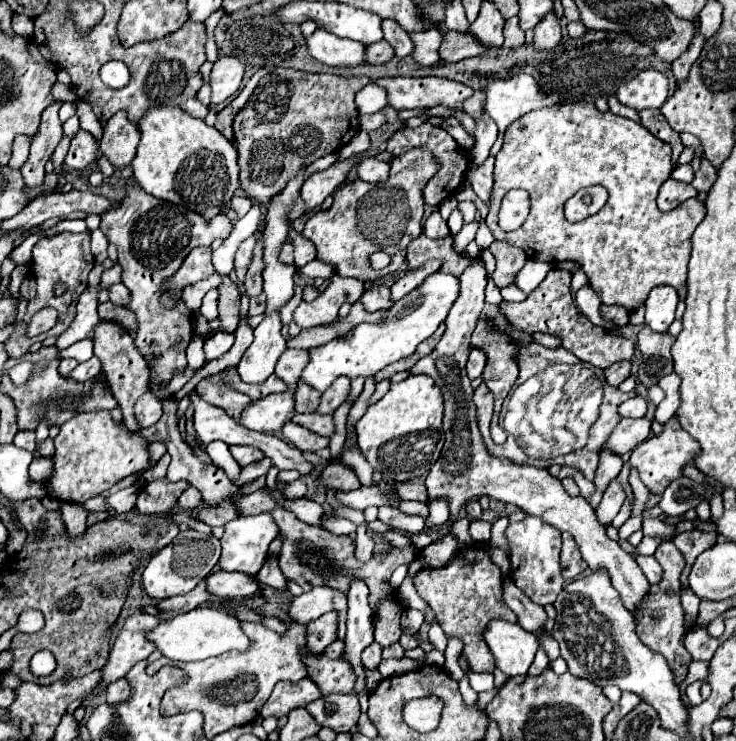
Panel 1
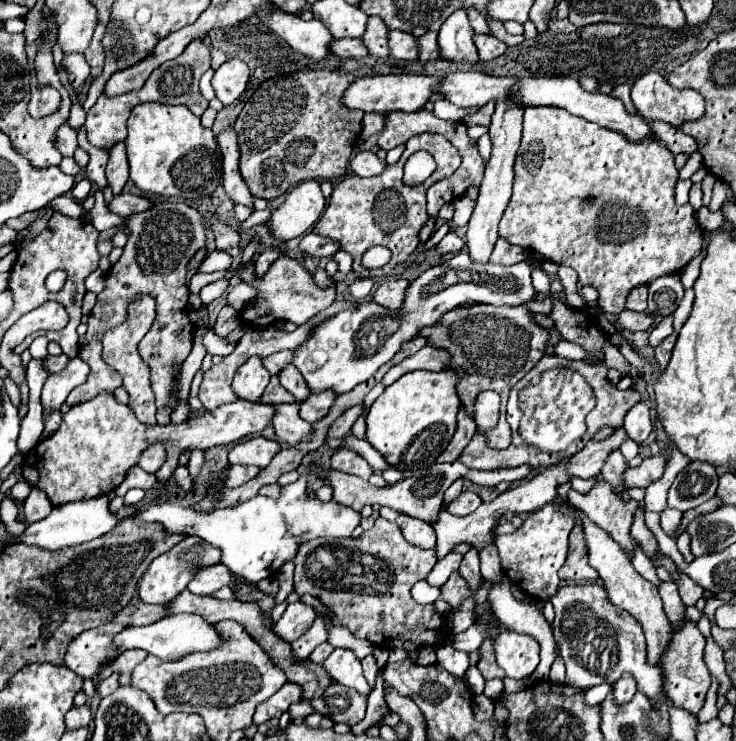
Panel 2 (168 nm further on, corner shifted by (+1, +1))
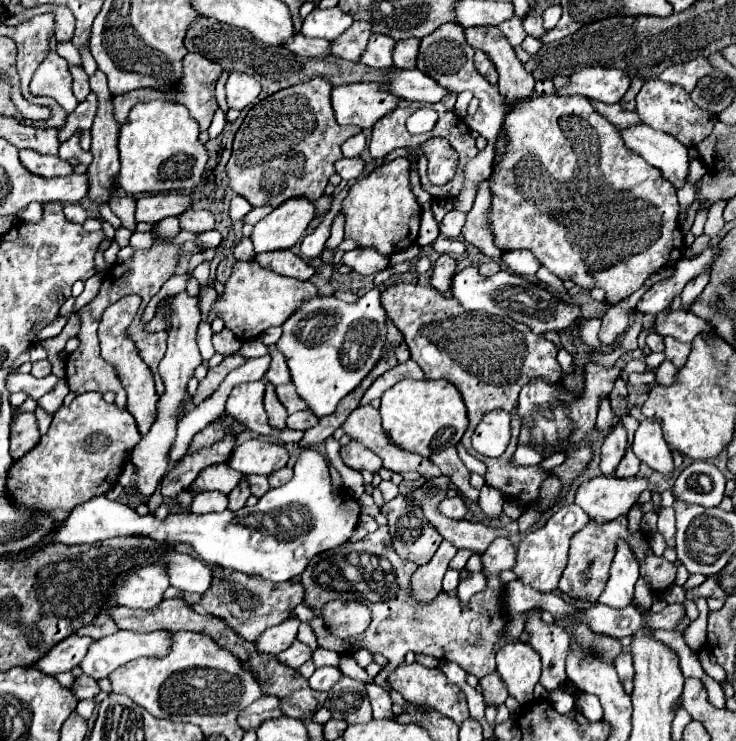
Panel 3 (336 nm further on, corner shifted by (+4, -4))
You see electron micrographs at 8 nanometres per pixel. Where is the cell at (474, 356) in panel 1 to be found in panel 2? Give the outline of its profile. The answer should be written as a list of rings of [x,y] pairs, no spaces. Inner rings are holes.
[[[411,371],[389,385],[371,405],[367,415],[367,441],[385,455],[391,467],[403,473],[415,473],[431,467],[449,445],[459,413],[455,371]]]

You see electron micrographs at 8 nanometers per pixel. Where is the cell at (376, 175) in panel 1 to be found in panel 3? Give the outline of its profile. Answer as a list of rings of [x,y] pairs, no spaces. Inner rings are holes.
[[[342,158],[334,164],[336,172],[342,176],[342,180],[350,182],[350,180],[356,180],[362,176],[364,172],[364,160],[362,158]]]

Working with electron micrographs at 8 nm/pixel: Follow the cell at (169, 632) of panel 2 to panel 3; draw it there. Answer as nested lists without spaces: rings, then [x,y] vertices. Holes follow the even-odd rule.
[[[120,630],[112,636],[106,636],[106,638],[100,638],[100,640],[94,640],[92,646],[88,648],[88,654],[86,658],[82,660],[80,668],[84,670],[86,676],[92,676],[94,680],[102,680],[102,678],[108,678],[116,668],[120,668],[122,664],[130,662],[130,660],[136,660],[140,656],[146,656],[146,658],[164,658],[168,654],[168,648],[172,648],[172,636],[170,632],[148,632],[148,634],[136,634],[136,632],[128,632],[128,630]]]

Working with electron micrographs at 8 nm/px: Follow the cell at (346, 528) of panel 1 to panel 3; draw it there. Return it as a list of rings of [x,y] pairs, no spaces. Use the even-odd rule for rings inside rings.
[[[306,448],[302,450],[298,462],[294,464],[294,476],[290,482],[286,482],[280,488],[268,490],[254,506],[244,506],[236,512],[224,510],[224,512],[210,512],[210,514],[194,514],[194,512],[172,512],[164,520],[158,520],[156,514],[148,512],[146,516],[136,514],[130,506],[122,502],[112,502],[106,496],[96,496],[84,504],[78,504],[68,518],[50,532],[52,544],[66,544],[66,546],[76,546],[76,544],[92,544],[116,536],[148,536],[160,544],[184,544],[192,548],[202,562],[208,566],[220,566],[220,568],[232,568],[238,572],[244,572],[248,576],[262,576],[266,580],[274,583],[286,582],[294,576],[300,576],[306,564],[314,554],[320,554],[324,550],[336,548],[344,544],[352,530],[356,528],[360,508],[352,496],[346,492],[332,492],[330,486],[330,474],[324,458],[312,450]]]

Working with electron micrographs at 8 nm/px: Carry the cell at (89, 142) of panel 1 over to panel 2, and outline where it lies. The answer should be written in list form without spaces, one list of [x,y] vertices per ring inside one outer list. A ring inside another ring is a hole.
[[[65,123],[57,129],[55,133],[55,147],[65,155],[65,157],[71,157],[73,151],[77,149],[77,133]]]

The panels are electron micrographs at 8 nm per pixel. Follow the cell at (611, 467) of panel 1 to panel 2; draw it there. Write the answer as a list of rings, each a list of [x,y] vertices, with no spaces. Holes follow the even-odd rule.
[[[599,475],[597,477],[597,485],[587,493],[587,495],[575,495],[575,491],[569,491],[569,501],[579,509],[579,511],[583,511],[595,525],[599,525],[603,531],[607,531],[619,545],[621,545],[621,549],[625,551],[625,555],[631,559],[633,557],[633,551],[635,551],[635,547],[639,545],[633,537],[631,537],[631,525],[633,525],[633,515],[635,515],[635,511],[637,511],[637,507],[639,507],[639,503],[633,499],[628,502],[623,499],[619,499],[613,491],[611,491],[611,485],[607,485],[605,481],[603,481],[603,477]]]

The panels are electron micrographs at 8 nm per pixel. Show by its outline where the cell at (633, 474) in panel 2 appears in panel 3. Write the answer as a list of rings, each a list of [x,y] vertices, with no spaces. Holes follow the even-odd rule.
[[[598,476],[586,480],[576,490],[574,502],[598,524],[628,514],[638,496],[650,488],[648,478],[616,478]]]

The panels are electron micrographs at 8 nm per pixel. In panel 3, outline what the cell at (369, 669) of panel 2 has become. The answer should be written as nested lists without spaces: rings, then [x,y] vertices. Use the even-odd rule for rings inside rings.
[[[368,682],[366,684],[366,692],[368,692],[368,700],[372,704],[372,714],[374,718],[394,718],[392,714],[392,700],[390,700],[390,694],[380,688],[378,684],[372,684]]]

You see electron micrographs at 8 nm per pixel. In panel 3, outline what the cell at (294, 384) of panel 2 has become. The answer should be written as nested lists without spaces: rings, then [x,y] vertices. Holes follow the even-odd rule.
[[[270,346],[270,356],[272,356],[272,364],[270,364],[270,368],[268,368],[266,378],[268,378],[274,386],[290,384],[290,382],[292,382],[292,376],[288,376],[288,366],[286,366],[284,356],[282,356],[274,346]]]

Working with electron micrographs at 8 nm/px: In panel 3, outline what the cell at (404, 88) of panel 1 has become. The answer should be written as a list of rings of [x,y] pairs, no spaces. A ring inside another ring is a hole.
[[[360,82],[332,88],[332,108],[336,120],[342,126],[356,124],[360,128],[372,128],[376,120],[392,112],[400,104],[398,96],[392,96],[380,82]]]

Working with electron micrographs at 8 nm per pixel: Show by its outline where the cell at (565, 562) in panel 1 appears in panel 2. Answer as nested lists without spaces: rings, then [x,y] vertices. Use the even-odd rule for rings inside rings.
[[[577,519],[575,527],[569,537],[569,557],[565,561],[565,567],[559,571],[561,579],[571,581],[597,581],[597,571],[587,563],[587,545],[583,535],[583,521]]]

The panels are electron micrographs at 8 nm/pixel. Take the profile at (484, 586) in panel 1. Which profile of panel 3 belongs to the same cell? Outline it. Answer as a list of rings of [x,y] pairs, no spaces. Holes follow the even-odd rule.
[[[490,672],[488,676],[480,678],[480,688],[482,688],[482,694],[484,694],[484,700],[498,706],[506,700],[508,696],[508,690],[504,686],[504,682],[500,680],[500,676],[496,672]]]

